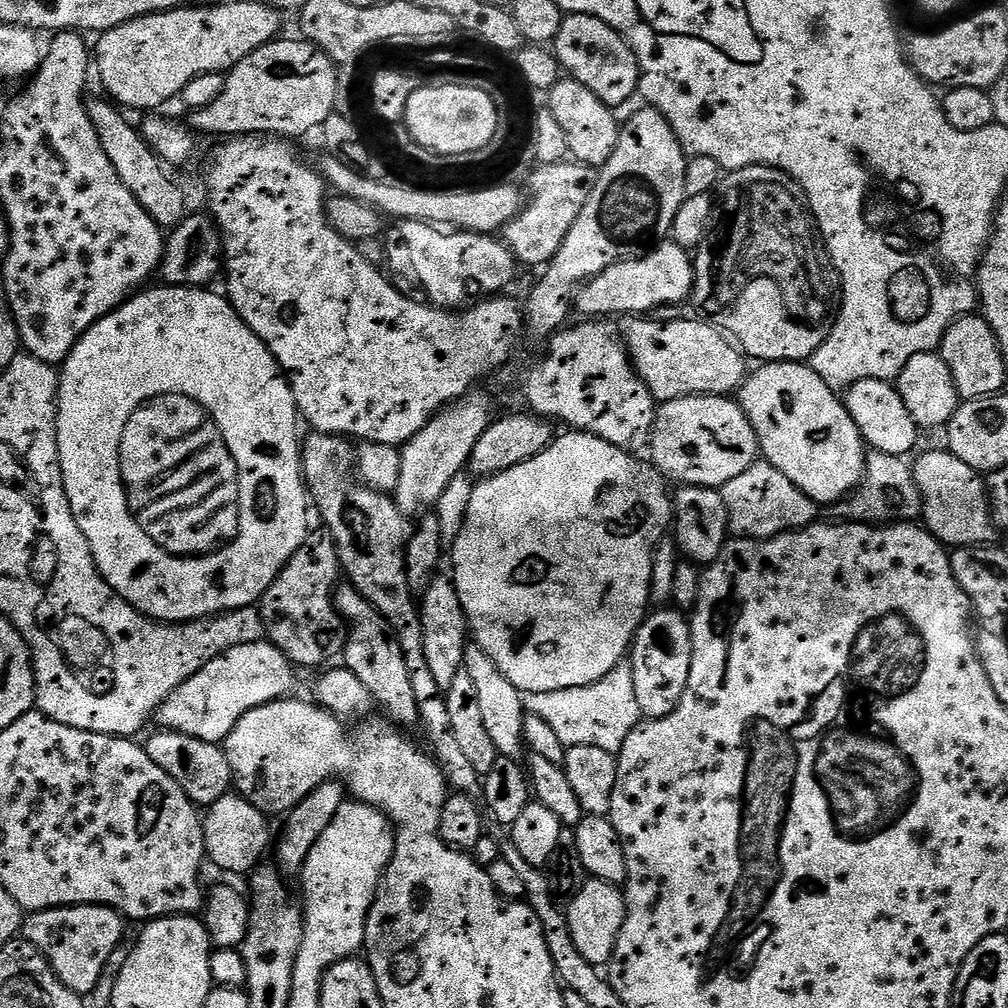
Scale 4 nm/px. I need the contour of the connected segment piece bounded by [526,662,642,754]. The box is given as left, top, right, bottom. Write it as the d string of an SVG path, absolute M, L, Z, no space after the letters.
M628 662L614 666L606 678L590 686L527 693L526 708L531 715L543 718L568 748L598 746L613 754L620 753L626 738L630 738L642 720L638 697L634 694L634 674Z

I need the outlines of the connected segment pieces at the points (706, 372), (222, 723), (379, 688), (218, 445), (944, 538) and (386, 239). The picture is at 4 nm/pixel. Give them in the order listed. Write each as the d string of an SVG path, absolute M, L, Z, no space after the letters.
M632 314L621 319L618 327L624 338L624 347L628 349L632 367L646 382L657 402L683 396L728 396L744 383L745 357L741 349L719 328L700 318L652 319L656 318Z
M267 639L239 644L206 662L198 674L186 678L155 709L154 720L161 729L220 744L242 714L272 700L285 699L291 693L292 671L294 665L287 654Z
M344 582L334 593L336 610L348 629L348 638L344 641L342 653L343 667L349 668L366 686L373 701L385 708L387 719L405 729L420 724L418 702L414 698L414 686L410 686L410 674L406 670L406 658L396 641L396 634L386 622L386 618L368 601L350 582Z
M159 286L140 290L131 298L124 301L119 308L115 308L109 316L103 316L90 330L80 335L80 340L70 350L70 354L64 360L58 372L58 399L56 401L56 445L58 446L58 458L60 459L60 473L66 490L66 498L70 502L70 510L86 538L90 542L92 557L96 568L102 574L102 578L116 591L130 606L134 606L143 616L151 616L153 620L161 622L187 622L189 620L203 620L209 616L219 616L222 612L233 612L239 608L251 608L263 597L264 592L278 578L278 574L290 562L292 555L298 551L309 539L308 532L308 508L310 512L310 493L304 483L302 471L302 440L296 437L296 420L298 421L298 409L296 399L292 397L292 385L284 375L280 364L272 356L271 350L265 346L250 330L248 323L236 313L235 308L223 295L216 292L208 292L204 286Z
M943 447L940 448L934 449L933 452L922 453L923 451L921 451L915 457L917 460L914 460L914 475L924 503L923 527L927 528L945 546L984 546L995 541L992 539L998 536L998 529L992 523L988 490L981 473L977 472L975 468L966 466L966 462L962 462L962 458L958 458L953 452L949 452Z
M400 220L397 225L389 232L387 229L382 236L387 267L396 268L397 274L404 280L412 280L416 276L429 296L425 297L433 305L464 306L477 298L491 297L516 276L516 257L503 239L495 235L452 230L447 236L444 233L447 231L422 220Z

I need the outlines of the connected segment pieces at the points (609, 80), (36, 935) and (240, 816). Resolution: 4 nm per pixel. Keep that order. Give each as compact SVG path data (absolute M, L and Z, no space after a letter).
M577 12L565 15L554 41L554 51L556 59L560 61L561 69L571 79L582 82L582 86L586 86L591 92L598 94L600 101L608 105L609 108L619 109L619 104L624 104L632 95L634 97L637 95L640 87L640 63L638 58L631 46L614 29L606 26L606 22Z
M74 904L67 908L29 911L22 920L23 939L29 940L48 959L52 972L71 992L87 994L100 984L108 959L124 936L125 917L103 904Z
M239 794L218 798L218 802L207 805L202 816L204 826L204 851L207 859L224 872L251 873L261 863L264 851L269 851L268 820L265 813L257 810L249 800Z

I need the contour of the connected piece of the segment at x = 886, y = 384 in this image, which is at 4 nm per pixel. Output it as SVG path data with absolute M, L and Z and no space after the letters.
M874 378L859 380L847 388L843 402L850 418L854 418L858 426L860 437L869 449L902 457L907 457L908 452L917 451L916 443L919 442L922 432L916 427L910 410L906 410L906 402L902 402L902 394L897 390L895 383Z

